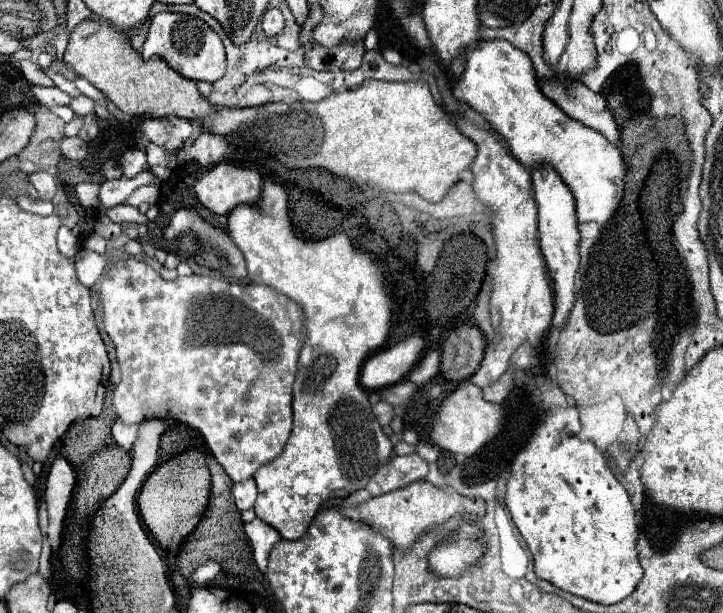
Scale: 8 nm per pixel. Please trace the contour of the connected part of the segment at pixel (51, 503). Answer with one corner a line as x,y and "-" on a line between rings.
55,460
49,470
45,490
45,502
49,512
49,542
53,550
61,546
63,522
67,518
73,488
75,488
75,472
71,464
67,460

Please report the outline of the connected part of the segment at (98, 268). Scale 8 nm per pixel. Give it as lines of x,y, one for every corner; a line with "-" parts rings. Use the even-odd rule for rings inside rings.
79,252
75,256
75,266
77,266
77,274
79,274
79,280
85,284
85,286
95,286
97,280
101,278
101,274
105,272
105,266
107,266
109,258
103,256
103,254
97,254
97,252

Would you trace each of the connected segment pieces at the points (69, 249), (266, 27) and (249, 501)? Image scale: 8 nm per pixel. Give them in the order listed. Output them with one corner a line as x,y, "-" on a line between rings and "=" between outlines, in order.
61,226
59,232
57,232
57,246
59,246
59,250
63,254
73,258
77,254
77,250
79,250
79,240
67,226
=
269,8
263,16
263,32
265,36
277,36
283,30
283,16
279,8
=
249,478
249,480
243,480
243,482
233,484
233,498
235,498
235,504
237,504
237,508
239,508
241,512
253,508
255,498
257,498
255,480

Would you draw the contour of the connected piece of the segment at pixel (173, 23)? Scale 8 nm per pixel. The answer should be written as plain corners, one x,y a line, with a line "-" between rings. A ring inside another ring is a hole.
161,12
153,16
141,56
143,58
159,56
181,76
191,80
205,80
205,82
217,82
225,74
225,66
227,66
221,38
203,20
187,14
173,14
173,12

